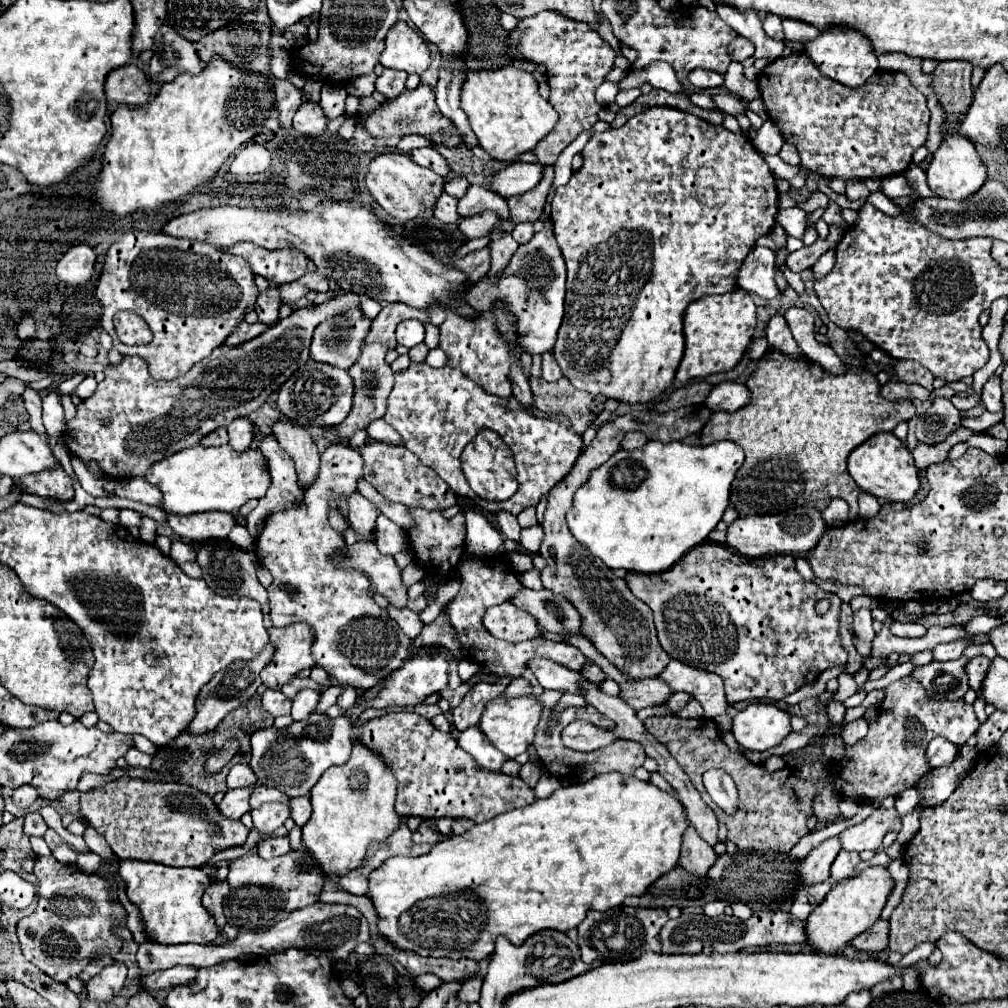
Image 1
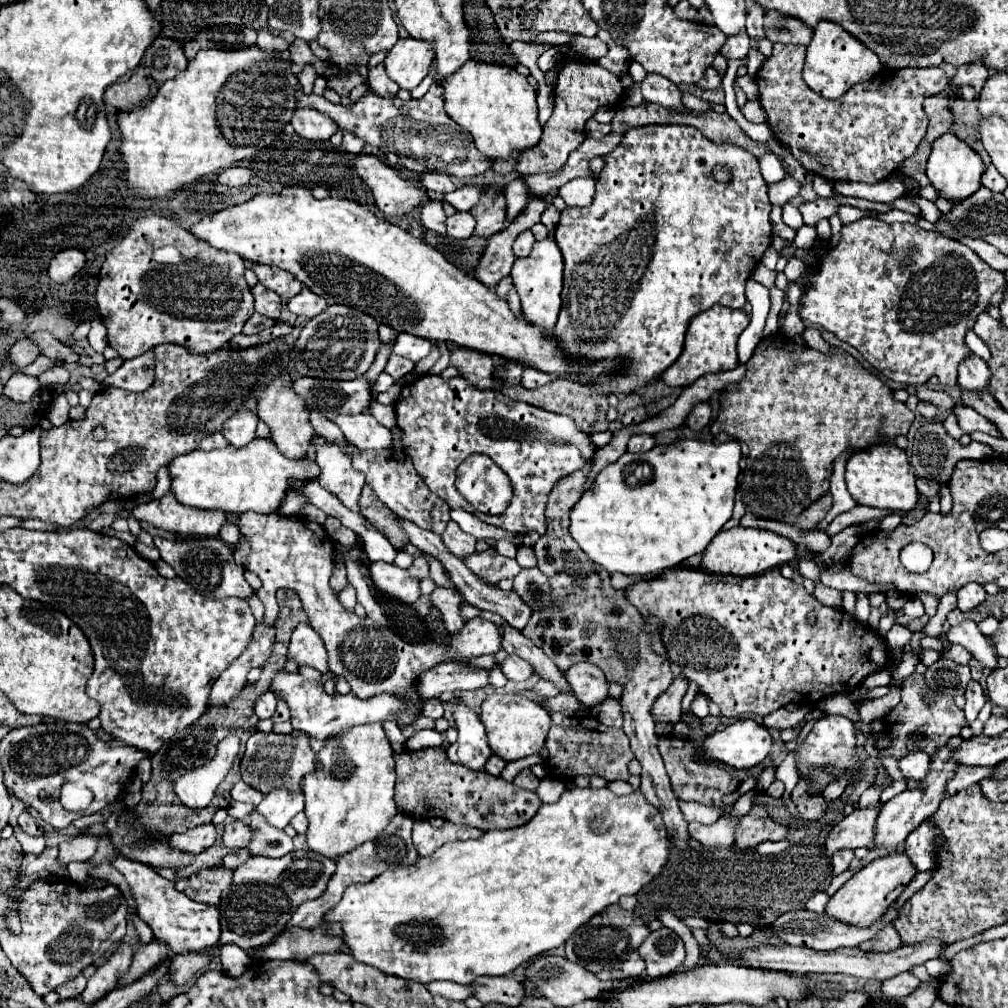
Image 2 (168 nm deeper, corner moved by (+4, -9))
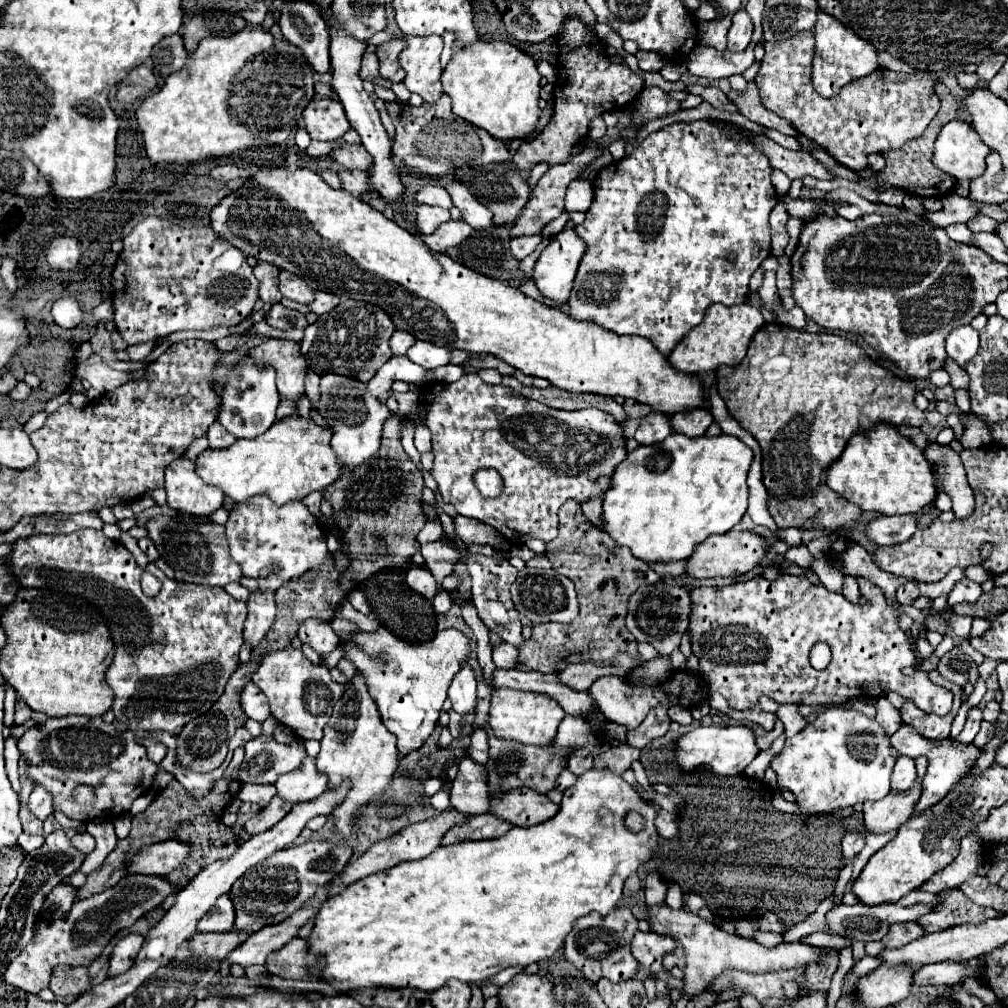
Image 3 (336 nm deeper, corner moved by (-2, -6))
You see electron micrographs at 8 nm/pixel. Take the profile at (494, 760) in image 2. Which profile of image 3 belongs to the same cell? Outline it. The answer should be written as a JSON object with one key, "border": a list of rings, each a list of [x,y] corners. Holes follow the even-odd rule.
{"border":[[[475,730],[469,744],[469,756],[481,764],[489,762],[489,736],[485,730]]]}

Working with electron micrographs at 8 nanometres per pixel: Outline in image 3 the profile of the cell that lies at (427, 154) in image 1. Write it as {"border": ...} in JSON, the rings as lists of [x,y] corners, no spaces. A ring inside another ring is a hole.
{"border":[[[453,182],[453,184],[447,186],[447,192],[451,194],[453,204],[461,210],[463,220],[465,220],[469,226],[473,226],[475,230],[481,230],[481,228],[491,226],[493,214],[467,190],[465,184]]]}

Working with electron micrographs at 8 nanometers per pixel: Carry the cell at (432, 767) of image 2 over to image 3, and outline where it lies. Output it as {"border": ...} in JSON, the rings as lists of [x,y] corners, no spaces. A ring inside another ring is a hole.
{"border":[[[511,790],[509,794],[493,794],[489,796],[489,812],[503,822],[511,822],[513,826],[533,826],[551,818],[559,810],[545,794],[537,794],[535,790]]]}

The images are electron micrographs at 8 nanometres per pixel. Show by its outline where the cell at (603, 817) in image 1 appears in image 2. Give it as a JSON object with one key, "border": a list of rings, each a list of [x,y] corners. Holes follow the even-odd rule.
{"border":[[[565,789],[559,797],[557,803],[543,805],[539,813],[521,827],[515,829],[495,829],[495,831],[485,831],[483,837],[471,839],[471,841],[459,841],[459,843],[447,843],[439,847],[433,855],[429,857],[419,857],[411,867],[403,869],[389,869],[387,873],[381,873],[369,883],[363,885],[351,885],[347,887],[347,893],[343,895],[341,903],[335,905],[327,915],[325,923],[341,925],[341,937],[345,945],[349,947],[351,955],[355,961],[371,965],[379,969],[381,973],[395,975],[401,979],[411,979],[417,983],[431,983],[437,979],[445,981],[455,981],[461,985],[471,985],[477,977],[481,975],[505,975],[515,971],[519,965],[525,961],[537,957],[543,951],[557,949],[567,941],[567,937],[585,925],[595,913],[605,909],[607,905],[619,903],[619,897],[623,895],[635,895],[647,881],[651,881],[661,867],[667,863],[667,853],[669,853],[669,837],[661,819],[661,813],[657,807],[647,803],[647,799],[635,791],[631,795],[615,795],[611,789]]]}

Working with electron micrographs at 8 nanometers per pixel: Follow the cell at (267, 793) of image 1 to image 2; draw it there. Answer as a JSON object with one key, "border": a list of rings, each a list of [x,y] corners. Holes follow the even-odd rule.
{"border":[[[231,803],[231,805],[227,807],[227,813],[229,813],[231,817],[235,817],[235,819],[245,819],[251,811],[253,811],[253,807],[251,807],[251,805],[245,805],[245,803]]]}

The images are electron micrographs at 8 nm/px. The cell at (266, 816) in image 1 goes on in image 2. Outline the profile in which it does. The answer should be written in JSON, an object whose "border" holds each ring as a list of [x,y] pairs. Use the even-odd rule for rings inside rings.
{"border":[[[293,785],[291,789],[285,787],[273,789],[257,805],[257,811],[263,813],[265,819],[277,829],[285,829],[285,825],[303,809],[305,809],[303,791],[299,785]]]}

